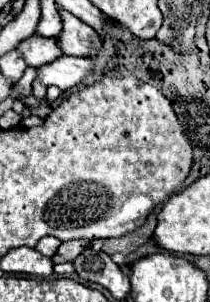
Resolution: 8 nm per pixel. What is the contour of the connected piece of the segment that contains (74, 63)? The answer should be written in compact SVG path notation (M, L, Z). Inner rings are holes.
M61 57L47 67L37 69L45 85L57 85L59 89L75 89L93 73L93 61L87 57Z

